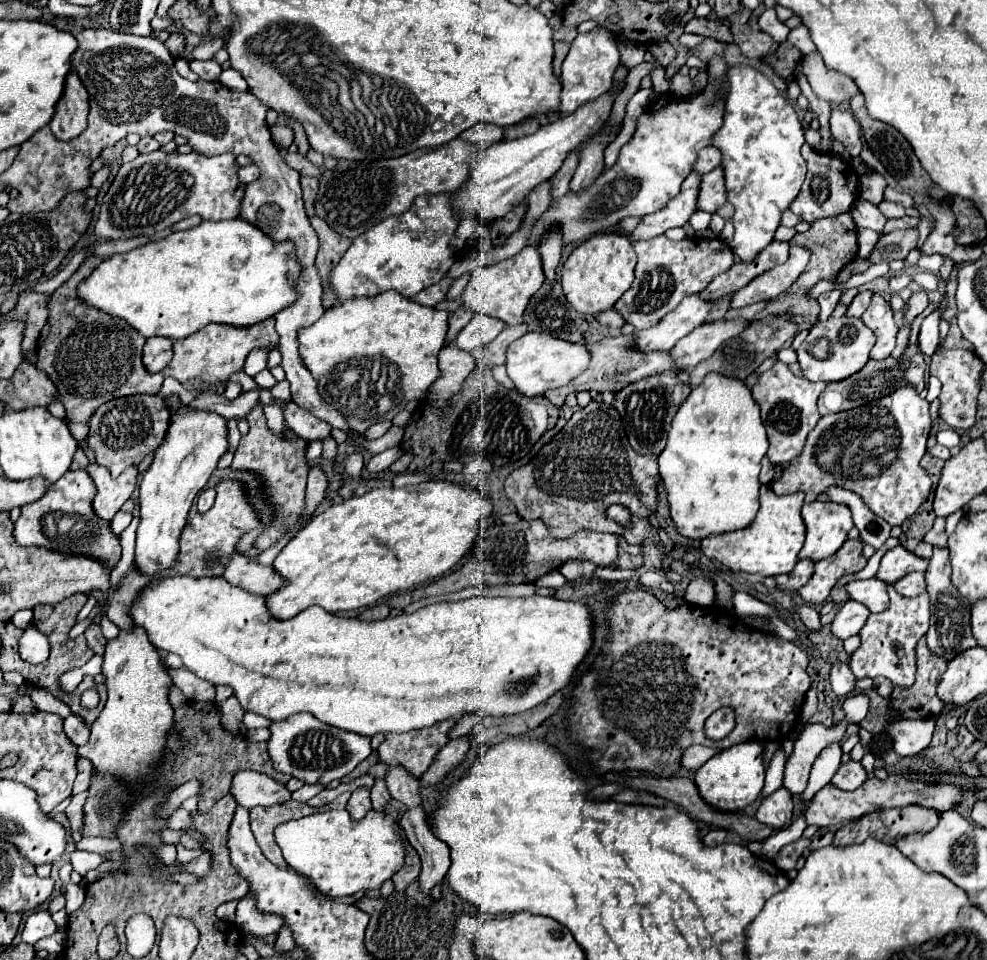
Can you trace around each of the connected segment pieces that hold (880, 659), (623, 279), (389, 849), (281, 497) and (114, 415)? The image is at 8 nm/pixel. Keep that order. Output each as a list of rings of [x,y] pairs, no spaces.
[[[891,586],[887,588],[891,596],[891,606],[885,612],[869,614],[865,626],[859,632],[861,646],[853,652],[849,666],[857,678],[885,676],[893,682],[893,686],[909,688],[915,682],[915,646],[927,634],[929,628],[929,596],[921,594],[905,598],[897,594]]]
[[[595,234],[581,242],[563,264],[561,288],[567,302],[579,312],[597,316],[615,306],[615,302],[629,290],[633,282],[633,270],[637,254],[627,236],[621,234]]]
[[[327,810],[327,812],[315,812],[311,816],[289,820],[285,824],[279,824],[275,828],[275,840],[281,848],[281,854],[285,862],[297,870],[299,874],[313,880],[313,884],[319,888],[321,894],[329,898],[341,898],[351,896],[361,890],[377,890],[385,880],[389,880],[401,866],[403,866],[403,842],[397,836],[399,830],[399,814],[387,814],[387,812],[375,812],[371,810],[361,822],[353,822],[349,818],[347,810]]]
[[[255,404],[255,408],[247,414],[247,422],[249,422],[249,432],[245,436],[241,436],[241,442],[235,450],[235,458],[233,458],[231,468],[253,472],[261,480],[267,502],[275,510],[273,522],[265,528],[265,532],[261,532],[257,536],[257,540],[253,544],[257,550],[265,550],[265,548],[273,546],[273,542],[277,542],[285,532],[289,532],[295,526],[295,522],[299,520],[299,514],[305,506],[307,470],[309,470],[307,460],[305,460],[307,442],[303,438],[295,440],[295,436],[293,438],[279,438],[279,434],[275,434],[267,426],[261,404]]]
[[[125,396],[115,398],[103,406],[99,406],[91,418],[91,432],[87,438],[89,448],[95,450],[97,464],[105,466],[111,474],[119,476],[127,466],[139,464],[149,452],[153,452],[165,438],[169,428],[169,406],[161,396]]]

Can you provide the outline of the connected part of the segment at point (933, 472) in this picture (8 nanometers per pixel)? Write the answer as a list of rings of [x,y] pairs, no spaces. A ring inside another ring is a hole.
[[[925,454],[925,458],[921,460],[921,464],[923,464],[923,468],[929,472],[929,476],[931,476],[933,484],[937,484],[937,478],[939,478],[939,474],[941,474],[941,468],[943,468],[943,460],[939,460],[939,458],[933,458],[933,456]]]

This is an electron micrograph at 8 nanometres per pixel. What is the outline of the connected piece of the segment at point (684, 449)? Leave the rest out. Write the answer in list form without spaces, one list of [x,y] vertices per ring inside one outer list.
[[[711,372],[677,410],[667,436],[667,446],[657,460],[659,476],[667,492],[669,514],[677,532],[689,540],[703,540],[711,534],[725,534],[751,524],[759,510],[759,470],[765,452],[767,434],[751,390],[741,380]]]

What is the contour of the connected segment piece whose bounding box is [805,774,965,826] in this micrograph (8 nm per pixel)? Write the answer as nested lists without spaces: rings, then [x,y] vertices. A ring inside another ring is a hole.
[[[893,774],[887,776],[885,780],[867,778],[853,792],[845,792],[845,790],[839,790],[839,788],[827,784],[823,790],[819,790],[815,794],[811,806],[805,812],[805,818],[807,818],[807,824],[833,826],[833,824],[839,824],[843,820],[855,820],[863,814],[877,812],[881,808],[899,808],[899,806],[911,806],[911,804],[931,808],[931,810],[937,810],[941,814],[941,812],[953,810],[957,804],[961,804],[963,792],[965,792],[965,788],[957,786],[957,784],[931,784],[929,786],[927,782],[911,782],[911,780],[905,780],[903,776],[893,776]]]

